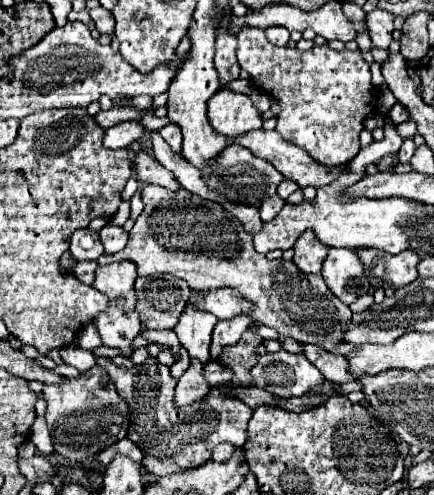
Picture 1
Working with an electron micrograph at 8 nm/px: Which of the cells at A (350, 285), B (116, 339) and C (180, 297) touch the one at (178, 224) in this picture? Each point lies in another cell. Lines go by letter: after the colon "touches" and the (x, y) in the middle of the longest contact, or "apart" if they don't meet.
A: touches (332, 291)
B: touches (122, 260)
C: touches (170, 273)

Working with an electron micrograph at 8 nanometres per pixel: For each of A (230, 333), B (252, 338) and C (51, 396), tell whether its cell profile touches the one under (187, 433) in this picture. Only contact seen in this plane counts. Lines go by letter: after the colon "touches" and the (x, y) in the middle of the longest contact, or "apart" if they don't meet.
A: apart
B: touches (223, 394)
C: touches (119, 394)

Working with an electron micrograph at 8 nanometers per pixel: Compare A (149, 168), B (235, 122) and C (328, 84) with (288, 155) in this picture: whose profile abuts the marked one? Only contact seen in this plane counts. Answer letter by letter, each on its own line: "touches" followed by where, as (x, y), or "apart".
A: apart
B: touches (246, 133)
C: touches (307, 151)

